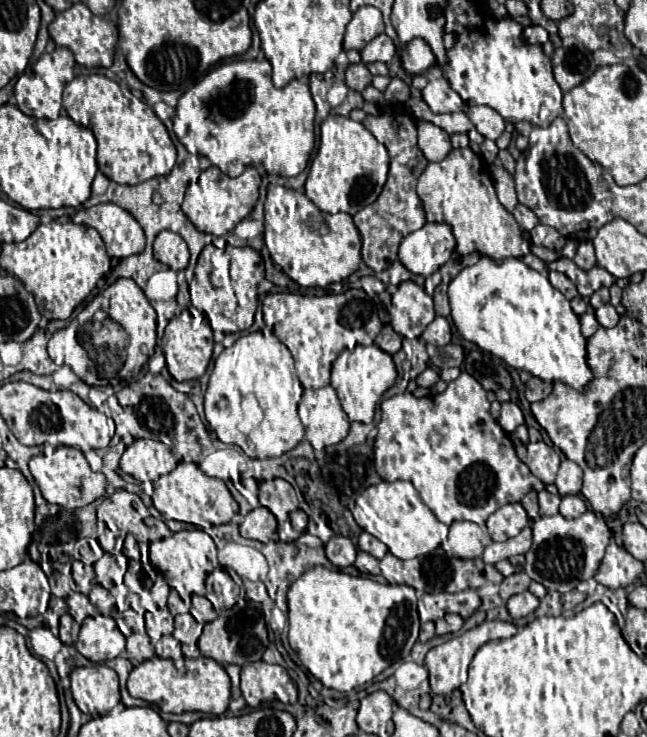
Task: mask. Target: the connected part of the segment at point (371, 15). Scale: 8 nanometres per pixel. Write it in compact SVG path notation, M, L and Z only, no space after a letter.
M361 7L349 21L345 29L345 39L343 39L343 49L345 51L361 51L375 35L383 33L383 19L381 13L375 7Z

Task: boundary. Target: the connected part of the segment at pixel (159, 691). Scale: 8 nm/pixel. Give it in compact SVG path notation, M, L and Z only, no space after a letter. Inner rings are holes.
M153 657L141 665L137 665L129 679L127 679L127 691L131 697L143 699L147 703L155 703L161 711L167 713L185 713L185 711L199 711L207 715L223 715L229 707L231 699L231 681L225 669L209 659L185 659L185 669L177 669L173 659L161 659Z

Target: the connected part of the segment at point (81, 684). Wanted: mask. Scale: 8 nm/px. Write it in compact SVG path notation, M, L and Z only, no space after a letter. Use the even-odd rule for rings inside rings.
M107 665L77 667L71 671L71 693L84 714L97 717L109 713L119 703L117 673Z

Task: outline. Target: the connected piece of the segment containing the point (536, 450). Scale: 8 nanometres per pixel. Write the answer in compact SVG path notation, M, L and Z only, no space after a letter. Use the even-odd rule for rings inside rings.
M543 441L527 443L525 447L527 447L527 465L531 473L545 485L555 483L555 475L559 471L559 455L555 453L555 449Z

